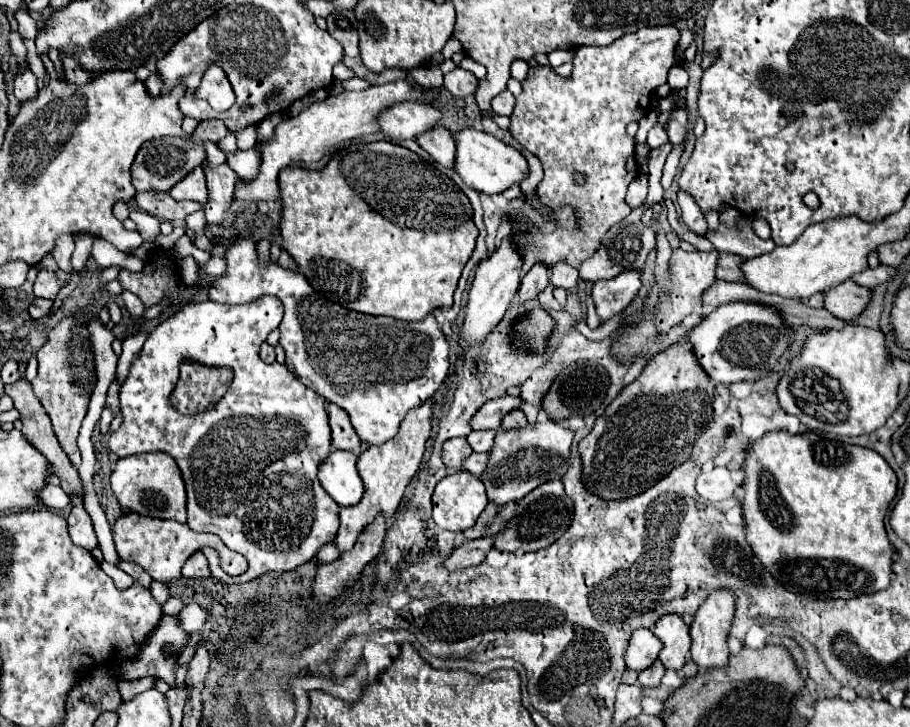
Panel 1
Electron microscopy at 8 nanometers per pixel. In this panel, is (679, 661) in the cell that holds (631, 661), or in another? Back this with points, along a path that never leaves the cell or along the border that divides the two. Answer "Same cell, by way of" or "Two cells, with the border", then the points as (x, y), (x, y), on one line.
Two cells, with the border (652, 630), (652, 632), (659, 638), (659, 641), (663, 643), (663, 648), (660, 648), (659, 651), (658, 660)

